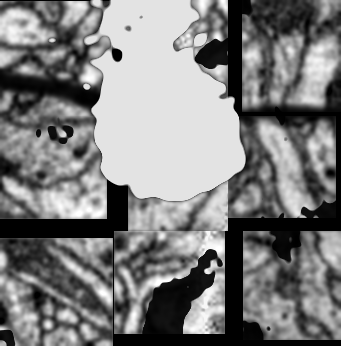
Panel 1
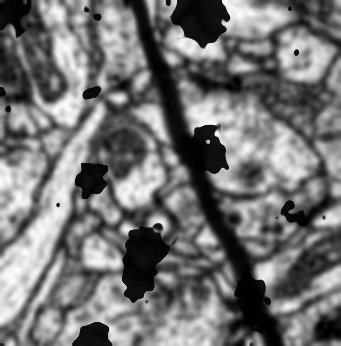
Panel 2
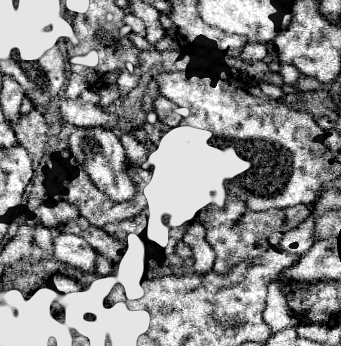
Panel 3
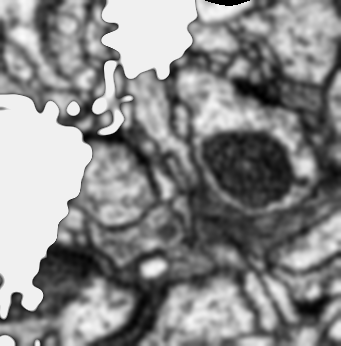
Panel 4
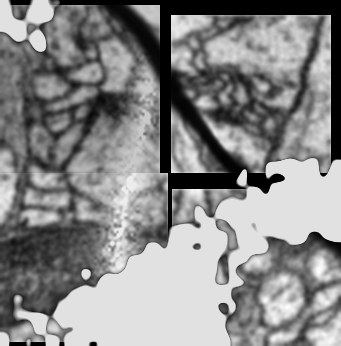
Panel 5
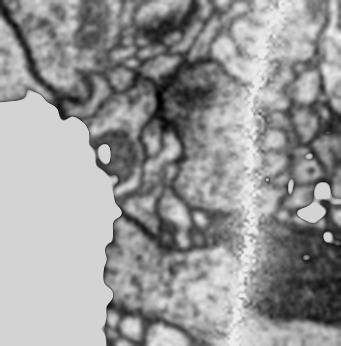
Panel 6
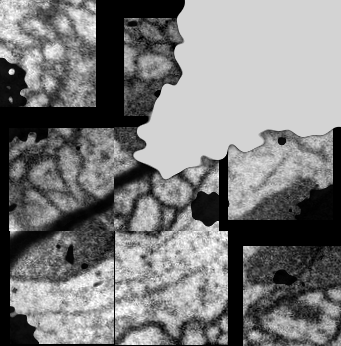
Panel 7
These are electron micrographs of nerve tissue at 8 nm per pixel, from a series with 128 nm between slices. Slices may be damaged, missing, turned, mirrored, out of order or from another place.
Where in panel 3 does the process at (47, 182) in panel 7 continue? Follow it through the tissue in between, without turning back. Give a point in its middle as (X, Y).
(52, 214)

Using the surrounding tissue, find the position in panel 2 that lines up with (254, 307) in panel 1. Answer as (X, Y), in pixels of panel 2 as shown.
(113, 314)

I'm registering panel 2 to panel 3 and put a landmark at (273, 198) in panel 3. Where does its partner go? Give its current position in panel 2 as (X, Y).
(253, 206)

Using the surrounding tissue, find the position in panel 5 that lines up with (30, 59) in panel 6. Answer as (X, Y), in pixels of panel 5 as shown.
(290, 87)

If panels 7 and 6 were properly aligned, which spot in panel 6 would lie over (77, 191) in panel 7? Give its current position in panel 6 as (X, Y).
(283, 172)

